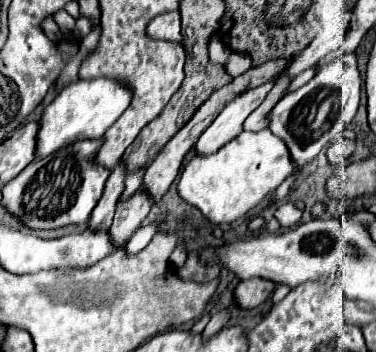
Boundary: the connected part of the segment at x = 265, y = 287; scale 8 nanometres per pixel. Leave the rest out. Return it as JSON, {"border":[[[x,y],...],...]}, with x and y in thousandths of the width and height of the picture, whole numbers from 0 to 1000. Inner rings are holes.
{"border":[[[660,793],[660,798],[638,798],[622,821],[622,844],[617,844],[617,866],[638,872],[638,878],[676,878],[691,861],[702,861],[729,827],[729,804],[707,798],[707,793]]]}

